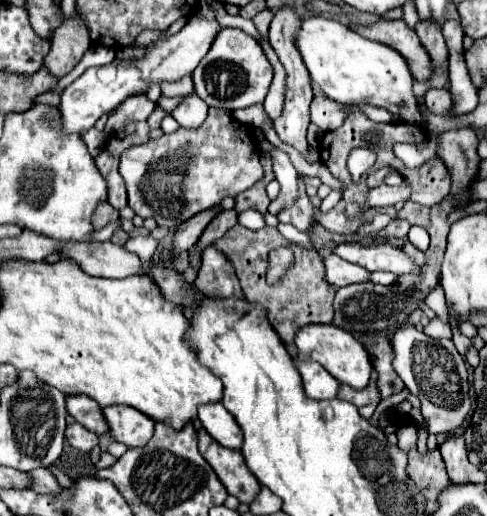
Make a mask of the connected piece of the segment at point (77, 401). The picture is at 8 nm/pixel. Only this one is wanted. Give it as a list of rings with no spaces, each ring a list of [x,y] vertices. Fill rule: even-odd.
[[[66,396],[66,410],[70,416],[80,422],[84,428],[88,428],[94,434],[108,434],[108,424],[102,414],[102,408],[92,400],[84,396]]]

